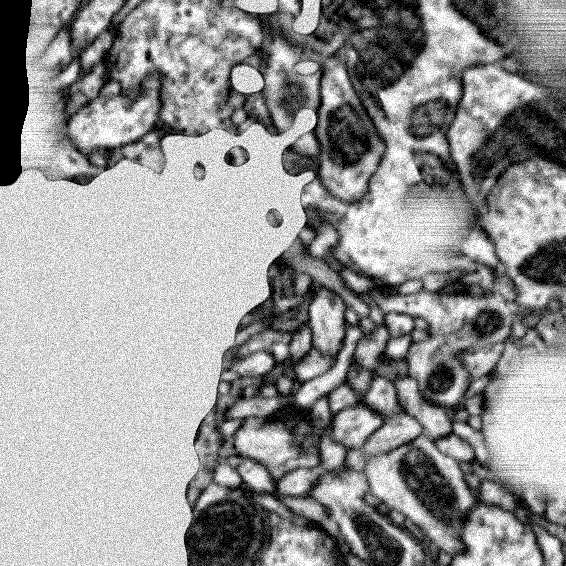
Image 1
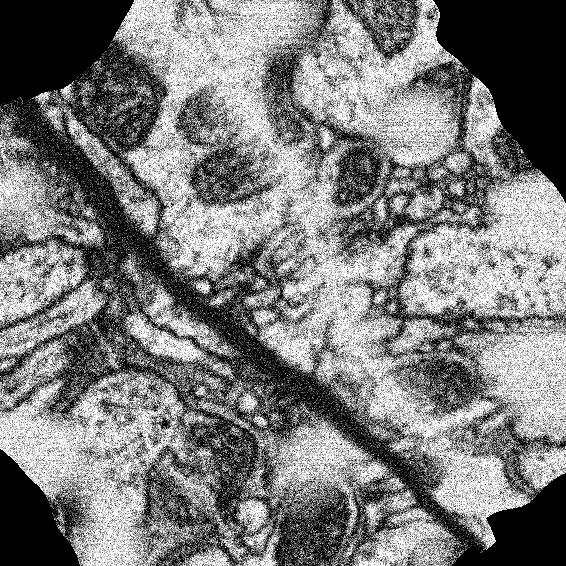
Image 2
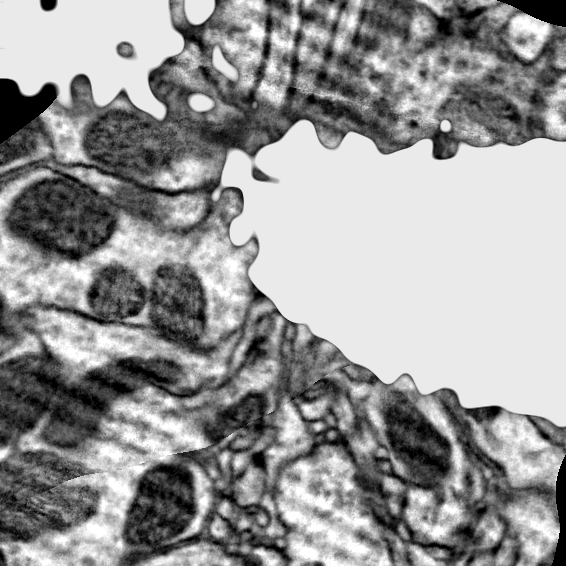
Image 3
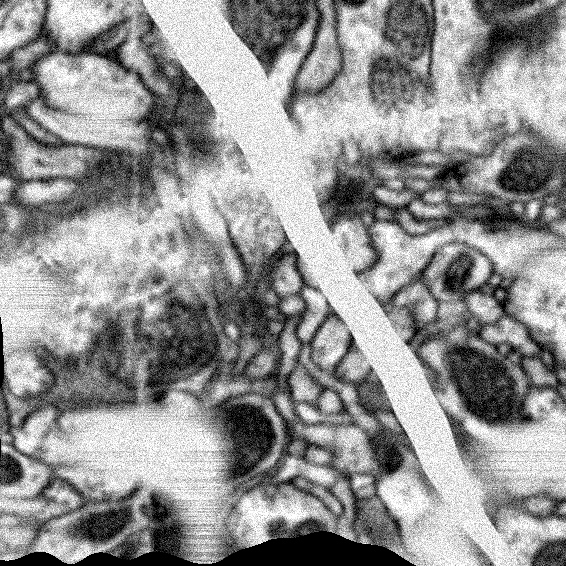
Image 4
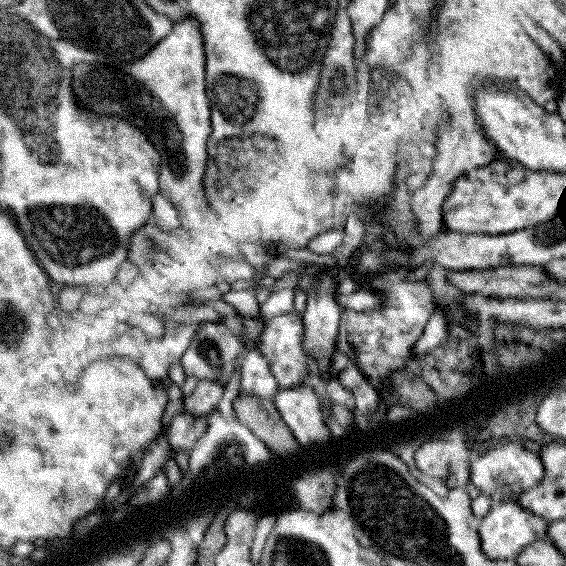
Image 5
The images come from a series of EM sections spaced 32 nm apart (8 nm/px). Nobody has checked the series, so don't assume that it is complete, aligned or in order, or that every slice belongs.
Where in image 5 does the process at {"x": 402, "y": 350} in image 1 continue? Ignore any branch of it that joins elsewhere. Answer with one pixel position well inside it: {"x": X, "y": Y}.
{"x": 244, "y": 302}

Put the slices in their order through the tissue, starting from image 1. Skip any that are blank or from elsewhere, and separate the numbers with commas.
1, 5, 3, 2, 4

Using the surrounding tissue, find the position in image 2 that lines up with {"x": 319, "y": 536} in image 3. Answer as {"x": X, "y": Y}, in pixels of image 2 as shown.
{"x": 491, "y": 257}

